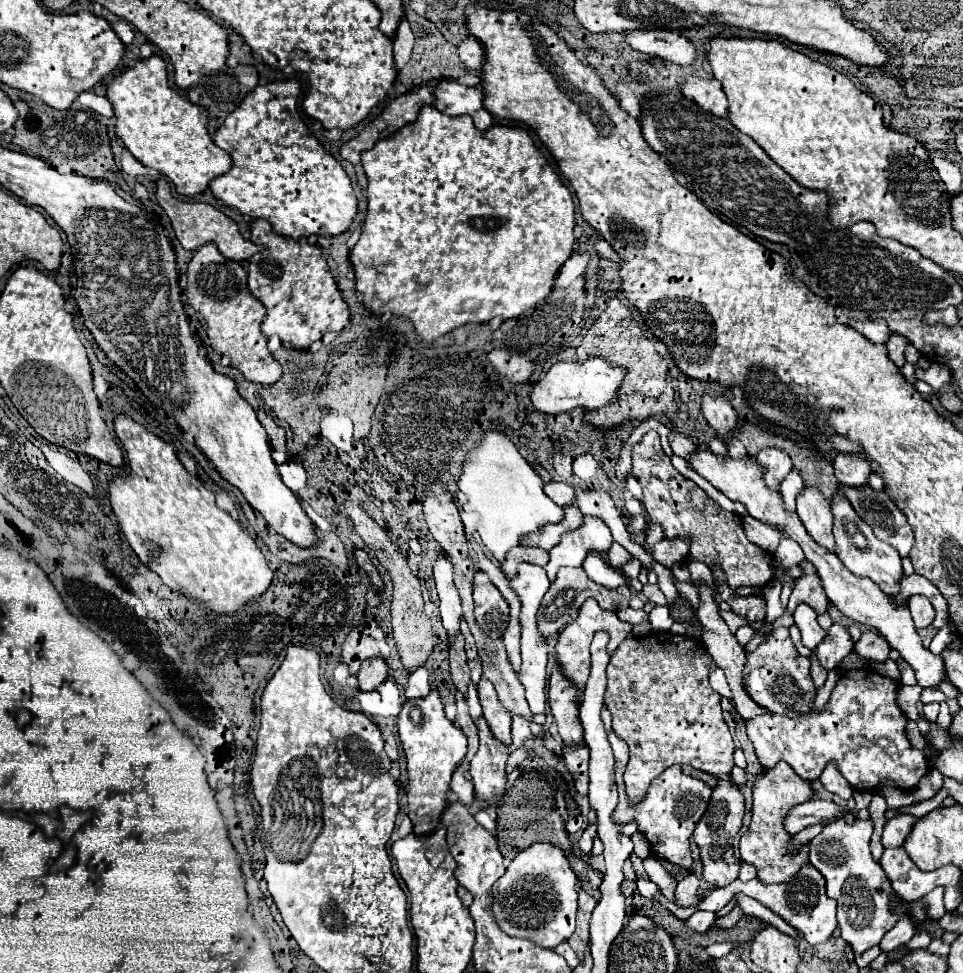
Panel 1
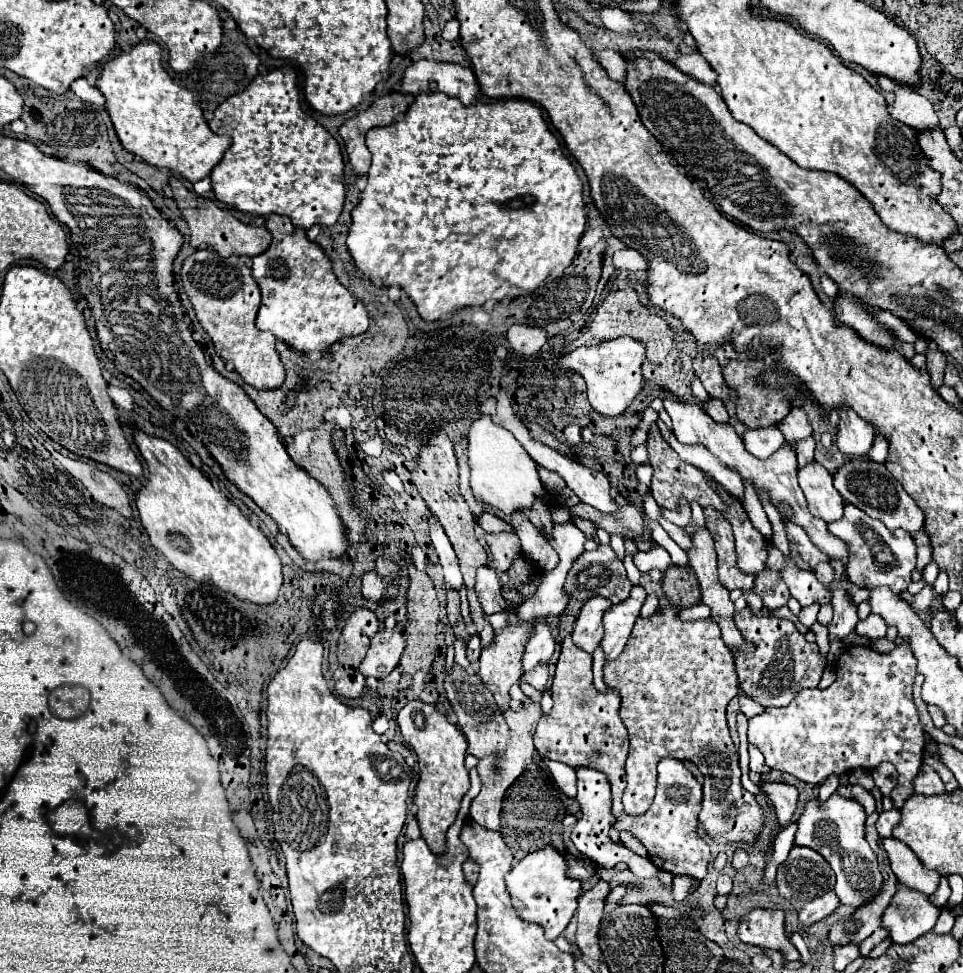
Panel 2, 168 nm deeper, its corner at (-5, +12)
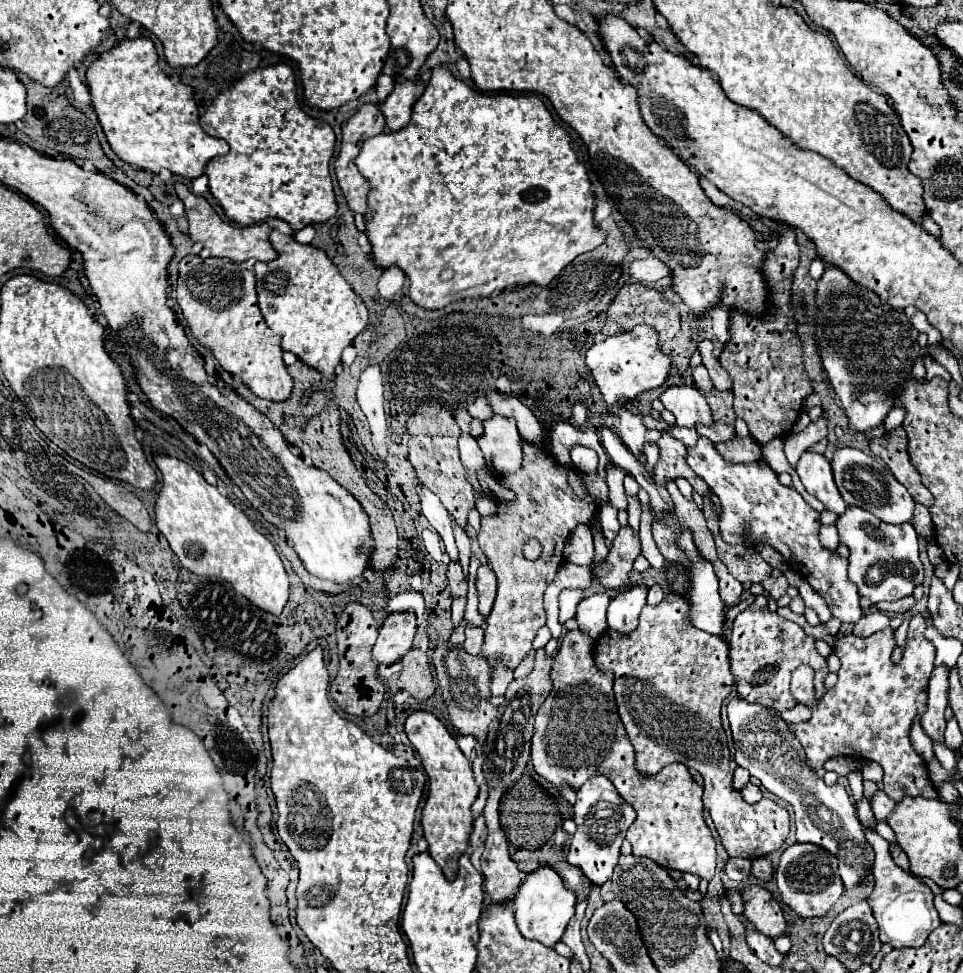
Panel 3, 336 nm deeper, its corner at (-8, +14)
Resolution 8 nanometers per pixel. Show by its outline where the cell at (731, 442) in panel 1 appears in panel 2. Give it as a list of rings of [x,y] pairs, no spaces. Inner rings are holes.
[[[709,400],[709,404],[705,406],[705,410],[707,410],[707,414],[709,414],[713,420],[717,420],[719,424],[729,424],[729,414],[727,414],[727,408],[723,406],[723,402],[719,402],[719,400]]]

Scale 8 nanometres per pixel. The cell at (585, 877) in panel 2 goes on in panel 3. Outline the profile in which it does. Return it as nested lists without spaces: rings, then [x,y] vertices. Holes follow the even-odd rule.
[[[522,778],[504,792],[500,800],[500,824],[510,843],[508,846],[510,856],[522,872],[530,874],[538,866],[550,866],[552,870],[558,872],[564,886],[576,892],[578,902],[590,894],[592,884],[584,878],[580,870],[576,870],[574,866],[566,862],[564,842],[568,834],[562,828],[562,816],[556,812],[556,806],[550,802],[548,792],[538,782],[534,782],[532,778]],[[516,846],[522,846],[522,850]]]

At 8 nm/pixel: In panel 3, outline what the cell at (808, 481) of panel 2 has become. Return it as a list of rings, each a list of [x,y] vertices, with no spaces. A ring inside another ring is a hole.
[[[814,452],[802,454],[796,464],[796,472],[798,472],[804,488],[812,496],[816,496],[820,502],[824,502],[824,506],[828,510],[836,512],[838,516],[844,514],[844,510],[848,506],[842,500],[842,496],[834,484],[830,462],[822,454],[814,454]]]

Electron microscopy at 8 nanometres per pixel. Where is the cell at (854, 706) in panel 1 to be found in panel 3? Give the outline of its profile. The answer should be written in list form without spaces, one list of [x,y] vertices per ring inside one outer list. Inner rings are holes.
[[[920,614],[912,616],[910,626],[908,626],[908,644],[904,648],[904,656],[902,656],[902,662],[898,666],[892,664],[892,660],[890,660],[890,654],[896,646],[892,628],[886,628],[878,634],[872,634],[870,638],[858,638],[852,634],[850,636],[838,636],[834,642],[834,654],[840,656],[840,662],[842,662],[842,666],[838,670],[838,684],[832,690],[828,690],[820,702],[814,702],[816,700],[814,684],[812,684],[814,672],[810,670],[810,666],[798,666],[792,672],[792,696],[798,702],[812,708],[812,718],[804,724],[792,724],[790,728],[796,732],[796,738],[804,746],[806,756],[808,756],[808,766],[812,770],[820,770],[828,758],[834,758],[840,754],[850,754],[856,758],[874,760],[882,766],[882,770],[884,770],[884,792],[894,802],[900,802],[904,796],[914,796],[914,798],[924,796],[924,798],[934,798],[934,800],[940,798],[934,784],[928,778],[924,760],[914,752],[910,738],[908,738],[914,716],[922,714],[922,710],[926,706],[924,690],[926,690],[930,674],[934,670],[934,644],[924,638],[926,626],[928,626],[926,618],[922,618]]]

